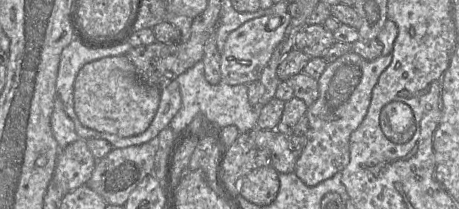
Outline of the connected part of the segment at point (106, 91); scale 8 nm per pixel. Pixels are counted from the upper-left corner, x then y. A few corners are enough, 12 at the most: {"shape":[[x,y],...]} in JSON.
{"shape":[[126,55],[85,64],[74,110],[87,128],[131,137],[150,126],[158,89]]}

